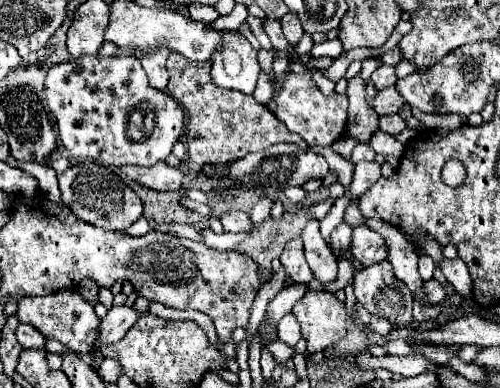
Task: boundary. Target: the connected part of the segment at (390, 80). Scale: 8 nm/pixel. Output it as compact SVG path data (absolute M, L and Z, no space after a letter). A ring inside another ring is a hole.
M379 66L373 76L371 76L373 84L377 90L385 88L385 86L393 86L397 82L397 74L395 74L395 66Z

